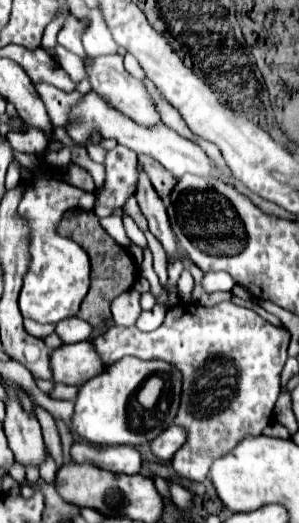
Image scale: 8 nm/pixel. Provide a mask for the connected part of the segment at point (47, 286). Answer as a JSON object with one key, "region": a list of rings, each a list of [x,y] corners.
{"region":[[[35,176],[25,182],[17,216],[29,224],[29,254],[33,258],[19,296],[23,318],[31,318],[39,324],[57,324],[79,312],[79,304],[89,290],[89,256],[77,242],[59,236],[57,226],[65,212],[81,202],[93,202],[93,194],[55,178]]]}

